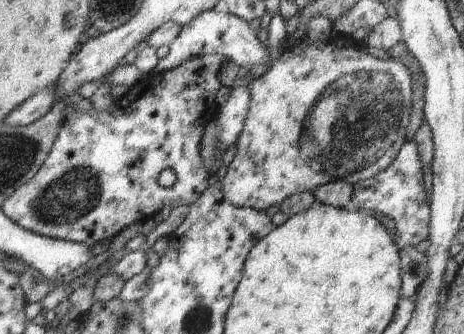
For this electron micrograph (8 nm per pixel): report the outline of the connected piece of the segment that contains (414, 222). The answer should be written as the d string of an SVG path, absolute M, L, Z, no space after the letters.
M406 140L399 149L395 160L385 170L377 173L373 178L365 179L353 184L352 210L369 213L381 212L395 220L396 235L392 236L397 248L417 246L419 242L427 240L430 233L430 202L423 186L423 168L418 153L418 144L414 140Z

